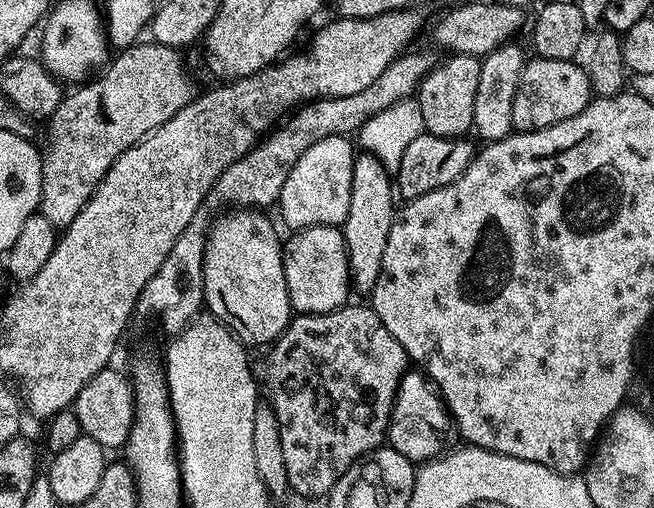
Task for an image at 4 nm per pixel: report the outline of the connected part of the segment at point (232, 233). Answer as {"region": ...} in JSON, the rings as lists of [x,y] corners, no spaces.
{"region":[[[244,206],[241,212],[224,216],[203,241],[204,303],[207,311],[226,327],[232,329],[237,340],[245,345],[265,344],[277,340],[284,333],[294,309],[284,274],[282,236],[264,217],[263,211]]]}

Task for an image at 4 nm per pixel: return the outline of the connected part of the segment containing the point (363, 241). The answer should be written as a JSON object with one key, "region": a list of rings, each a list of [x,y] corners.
{"region":[[[368,150],[361,151],[352,162],[352,185],[350,186],[350,214],[346,214],[342,231],[348,251],[348,267],[351,285],[364,294],[371,293],[378,282],[382,266],[382,254],[386,251],[386,238],[394,219],[394,180],[389,169],[379,157]]]}

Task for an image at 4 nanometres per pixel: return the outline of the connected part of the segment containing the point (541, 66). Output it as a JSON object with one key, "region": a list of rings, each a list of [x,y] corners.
{"region":[[[536,56],[529,59],[520,70],[514,94],[512,127],[516,132],[533,132],[566,118],[574,118],[574,114],[584,109],[593,96],[591,82],[575,62]]]}

